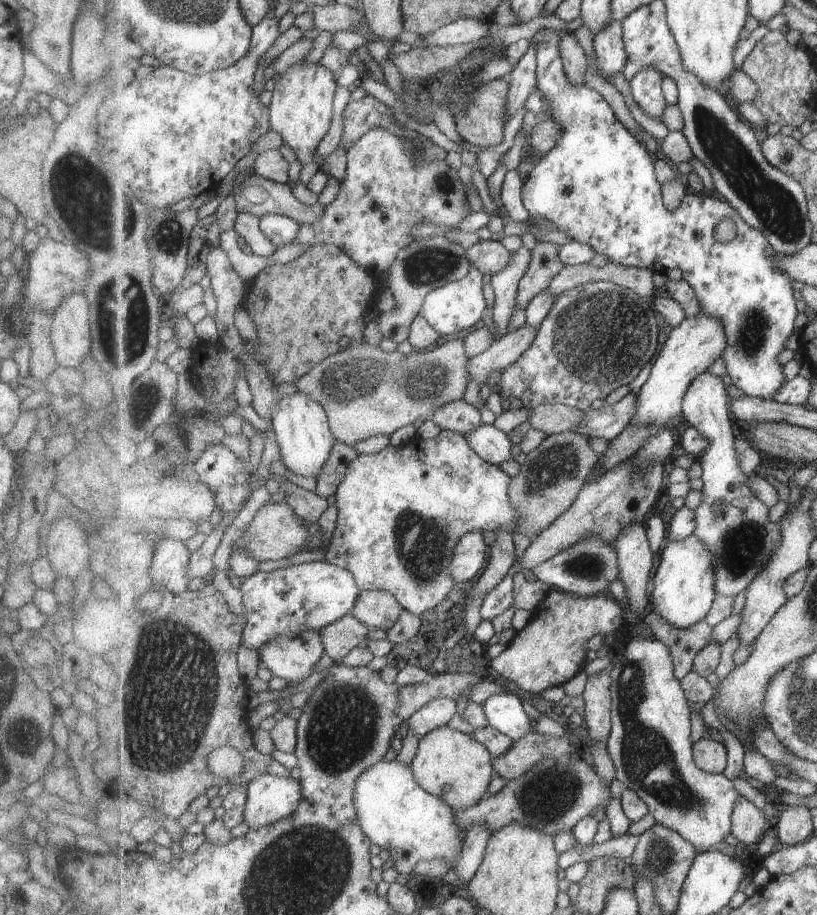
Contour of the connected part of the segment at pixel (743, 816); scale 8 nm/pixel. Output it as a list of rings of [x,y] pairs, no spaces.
[[[739,796],[732,814],[732,835],[739,841],[748,844],[758,844],[769,828],[774,826],[774,820],[768,818],[765,809],[760,809]]]

